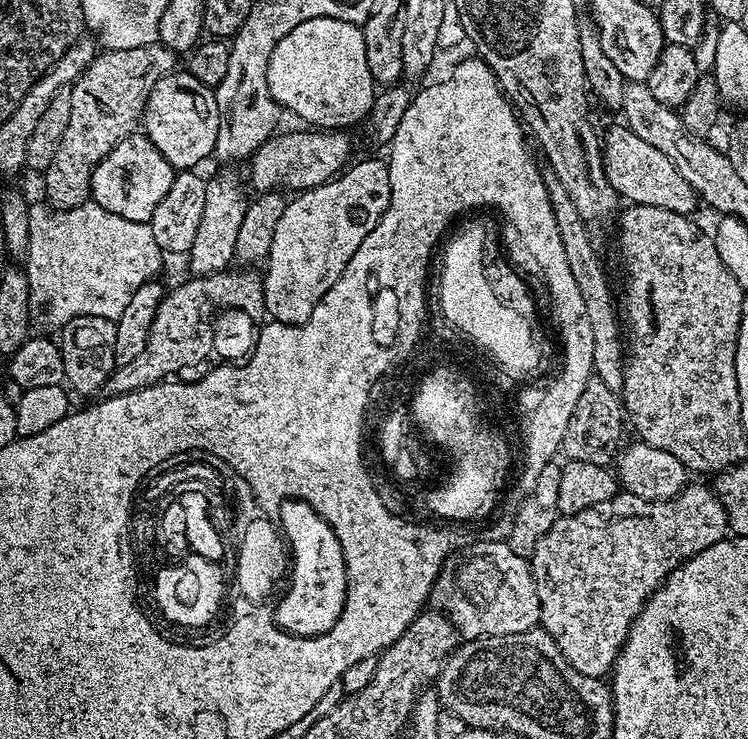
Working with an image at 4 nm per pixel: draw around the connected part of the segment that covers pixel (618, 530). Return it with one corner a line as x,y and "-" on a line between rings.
696,482
689,483
674,500
643,500
617,494
590,510
573,516
559,515
554,526
536,543
530,558
540,603
540,624
574,670
587,676
607,677
648,597
680,564
725,539
729,532
728,515
720,497
711,487
703,488

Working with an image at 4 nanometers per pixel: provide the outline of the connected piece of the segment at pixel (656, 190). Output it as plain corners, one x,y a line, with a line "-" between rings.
626,126
612,128
602,136
602,151
604,153
604,173
610,178
610,186
629,205
659,206
661,210
672,210
674,214
688,216
698,205
698,197
690,182
678,174
674,162
662,154
650,142
638,138

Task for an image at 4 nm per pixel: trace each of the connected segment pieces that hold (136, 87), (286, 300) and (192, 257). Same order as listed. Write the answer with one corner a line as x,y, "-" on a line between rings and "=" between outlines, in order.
159,42
134,46
134,50
104,50
71,85
70,126
66,126
50,166
42,173
46,200
53,209
76,208
89,199
92,171
124,138
137,131
154,82
177,71
176,60
177,53
=
353,163
335,180
301,191
288,200
282,218
278,218
278,230
274,230
274,242
268,251
266,267
268,273
263,273
264,306
267,315
278,324
301,324
314,314
314,306
338,282
342,270
346,270
346,262
354,258
354,250
374,230
374,226
382,218
382,214
390,206
390,174
387,163
356,164
=
220,172
217,176
208,176
206,180
206,206
202,206
202,218
198,222
198,234
194,234
194,246
186,254
189,273
192,276
213,276
216,272
225,271
228,263
236,260
238,246
238,230
242,226
242,218
246,218
249,201
244,200
244,188
240,185
240,176
236,172

